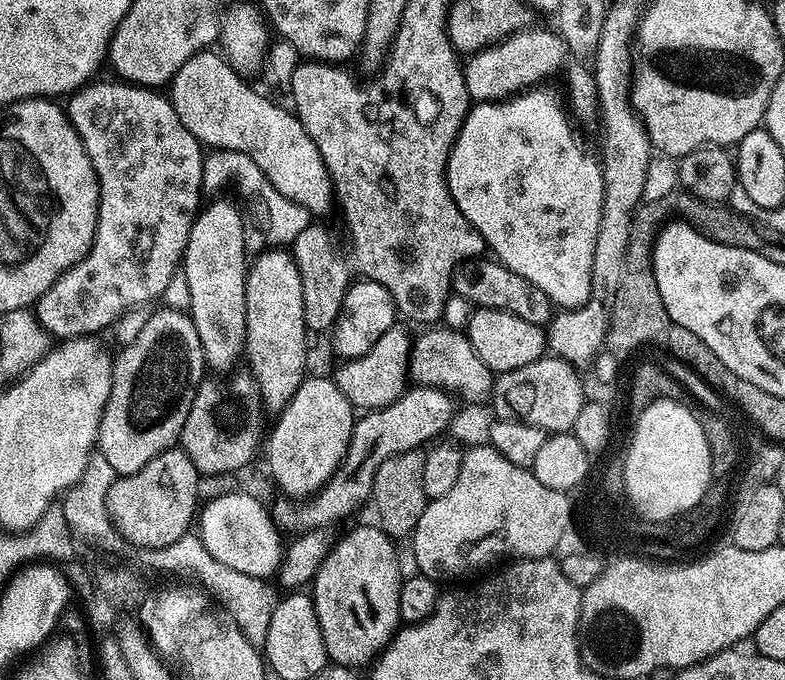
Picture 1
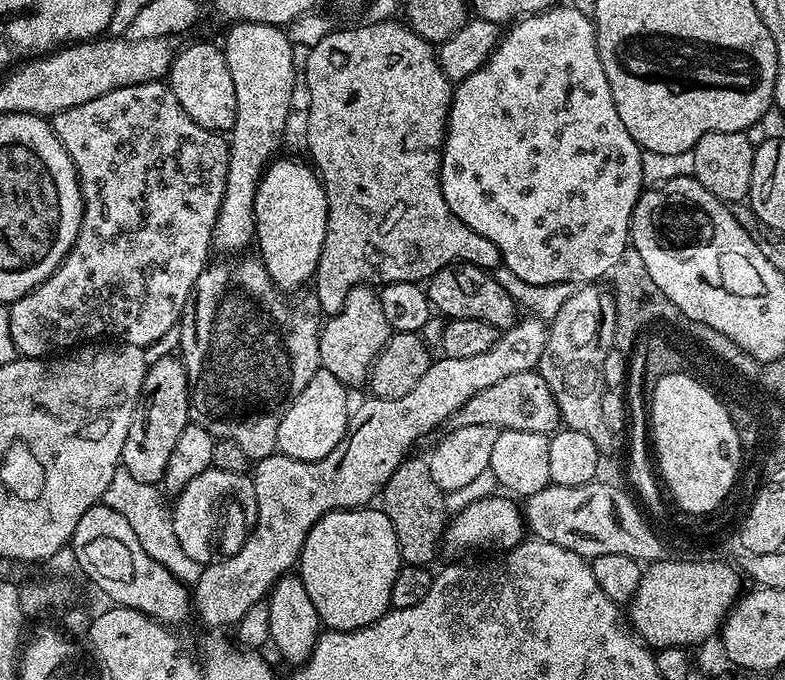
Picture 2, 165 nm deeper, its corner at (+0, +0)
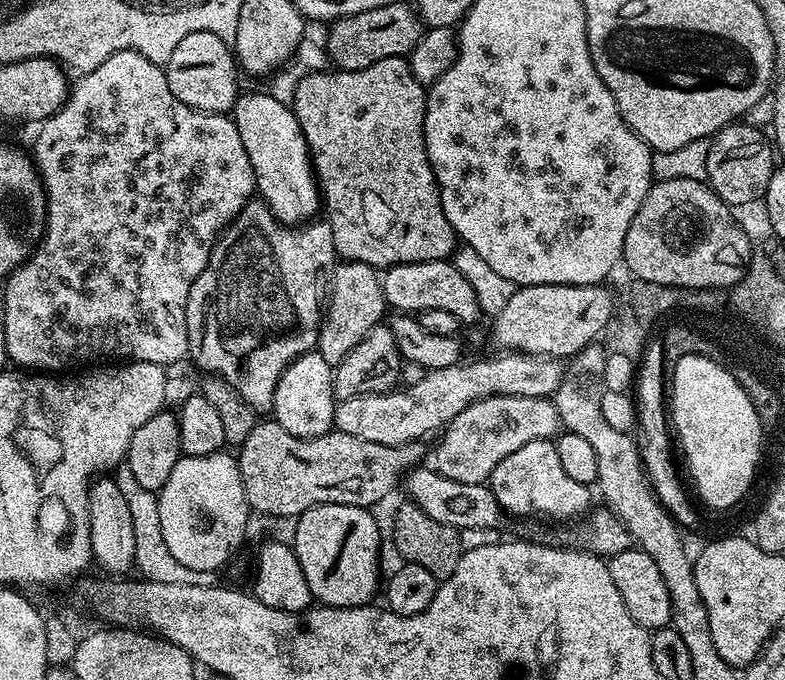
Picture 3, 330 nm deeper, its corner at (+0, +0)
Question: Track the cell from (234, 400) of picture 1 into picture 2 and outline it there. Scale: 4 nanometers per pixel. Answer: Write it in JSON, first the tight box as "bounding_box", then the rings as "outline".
{"bounding_box":[178,255,322,462],"outline":[[[248,255],[224,258],[221,264],[209,263],[198,277],[178,325],[178,356],[183,360],[188,375],[188,414],[191,423],[202,426],[202,430],[217,440],[234,442],[234,446],[238,446],[249,461],[255,462],[277,451],[278,426],[282,422],[282,414],[286,414],[294,398],[306,390],[306,382],[310,382],[310,378],[321,371],[322,320],[311,303],[287,304],[284,301],[285,293],[272,281],[263,260]]]}

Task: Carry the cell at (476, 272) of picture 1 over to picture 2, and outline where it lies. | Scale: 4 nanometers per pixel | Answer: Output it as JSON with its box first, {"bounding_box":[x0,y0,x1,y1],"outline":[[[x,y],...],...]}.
{"bounding_box":[427,262,518,330],"outline":[[[457,262],[447,264],[437,270],[432,279],[427,281],[428,302],[439,315],[448,320],[458,318],[478,318],[482,322],[490,322],[498,330],[513,328],[518,319],[518,305],[502,286],[498,286],[495,275],[487,268],[479,268],[476,264]]]}

